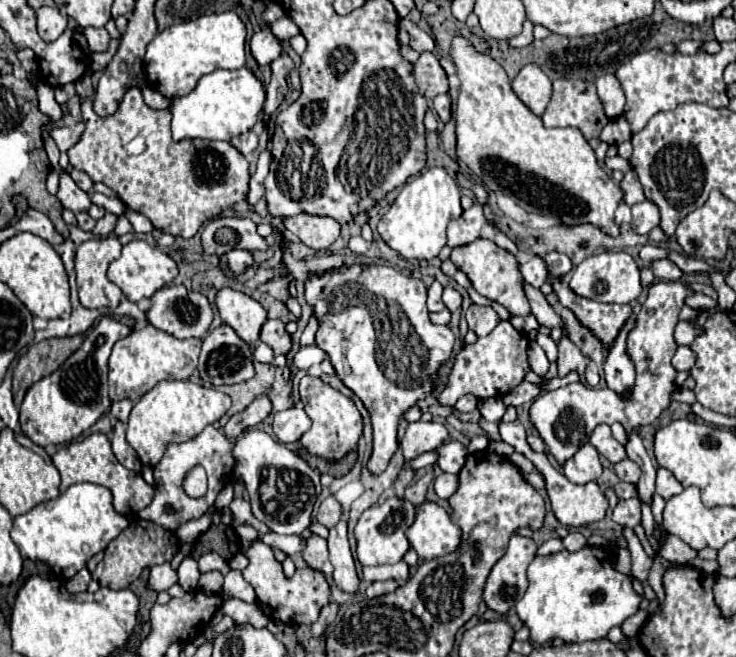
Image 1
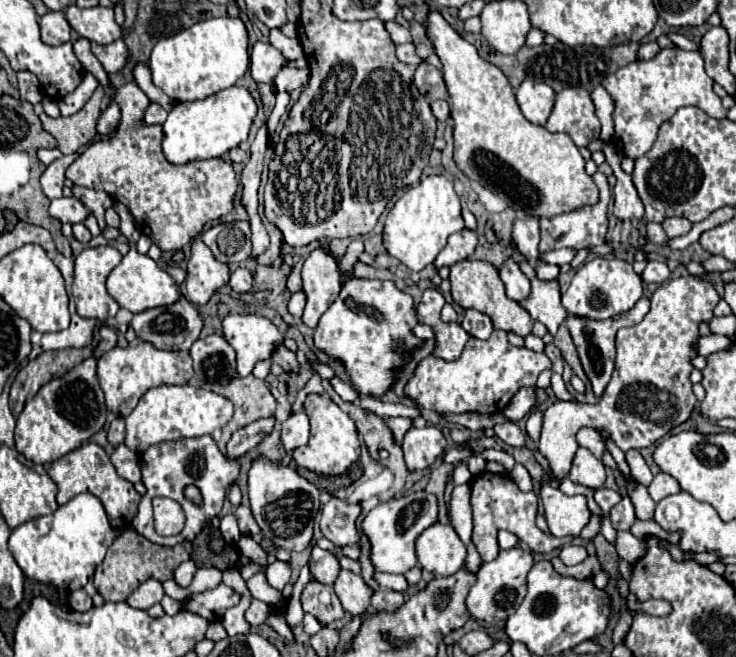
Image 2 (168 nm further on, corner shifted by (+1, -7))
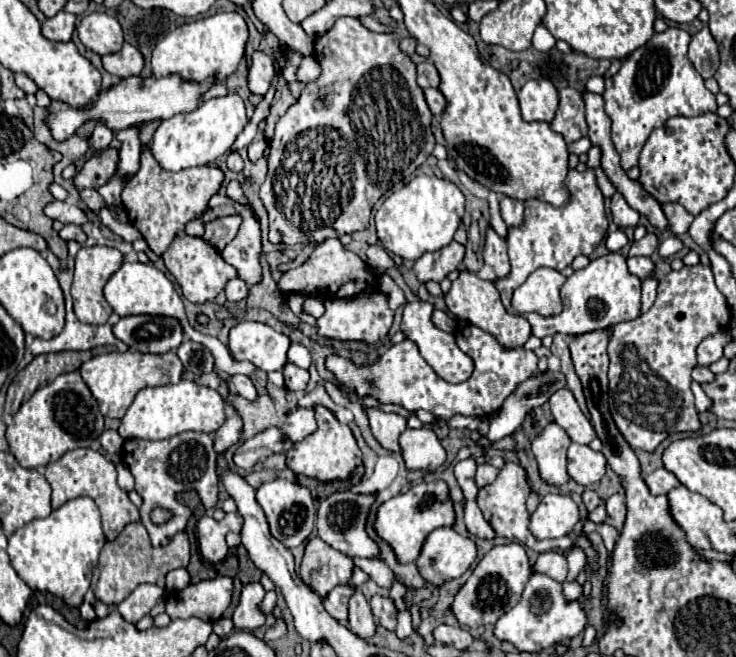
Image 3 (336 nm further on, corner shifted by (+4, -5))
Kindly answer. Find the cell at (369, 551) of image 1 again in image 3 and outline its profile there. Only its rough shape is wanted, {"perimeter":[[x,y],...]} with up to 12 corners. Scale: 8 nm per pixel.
{"perimeter":[[444,480],[422,482],[380,504],[378,536],[400,564],[454,522]]}

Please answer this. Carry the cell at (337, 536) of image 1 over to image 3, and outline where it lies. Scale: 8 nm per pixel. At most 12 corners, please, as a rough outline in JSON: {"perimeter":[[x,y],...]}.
{"perimeter":[[360,588],[350,596],[350,630],[374,636],[376,620]]}

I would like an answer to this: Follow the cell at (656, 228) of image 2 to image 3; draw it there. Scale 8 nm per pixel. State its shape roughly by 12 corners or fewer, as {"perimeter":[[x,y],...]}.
{"perimeter":[[668,236],[660,244],[660,256],[676,254],[684,244],[678,236]]}

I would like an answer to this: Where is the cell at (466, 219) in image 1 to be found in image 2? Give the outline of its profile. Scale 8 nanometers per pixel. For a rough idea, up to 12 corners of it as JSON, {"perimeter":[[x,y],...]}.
{"perimeter":[[475,230],[451,234],[433,262],[435,270],[471,258]]}

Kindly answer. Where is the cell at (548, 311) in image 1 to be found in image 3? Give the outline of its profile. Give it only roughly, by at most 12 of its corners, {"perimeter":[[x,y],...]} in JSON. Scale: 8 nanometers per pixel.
{"perimeter":[[492,228],[486,234],[484,262],[498,280],[510,274],[506,240]]}

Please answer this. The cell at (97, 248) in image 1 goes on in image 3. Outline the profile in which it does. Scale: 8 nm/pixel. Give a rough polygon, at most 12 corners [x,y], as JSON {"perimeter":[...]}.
{"perimeter":[[108,246],[80,248],[72,282],[74,314],[104,324],[102,288],[124,256]]}

